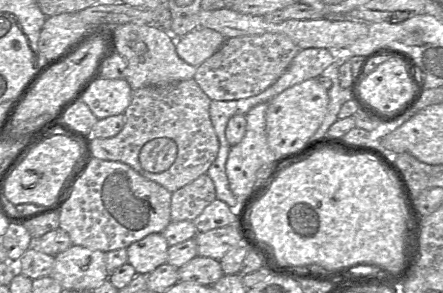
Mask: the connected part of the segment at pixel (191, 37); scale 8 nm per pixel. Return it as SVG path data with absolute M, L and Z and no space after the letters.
M196 28L186 35L175 38L177 55L192 66L199 66L212 56L225 42L219 32L208 28Z

